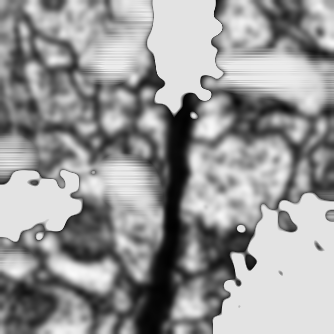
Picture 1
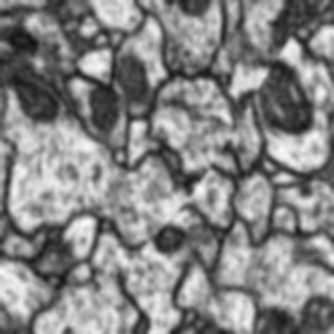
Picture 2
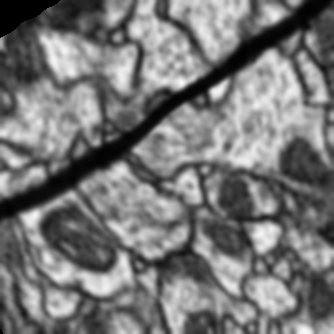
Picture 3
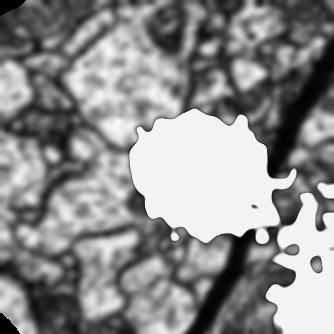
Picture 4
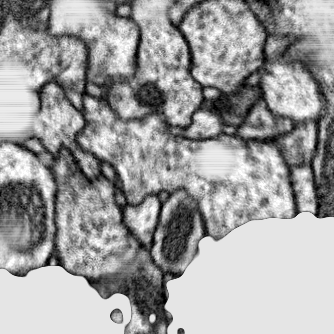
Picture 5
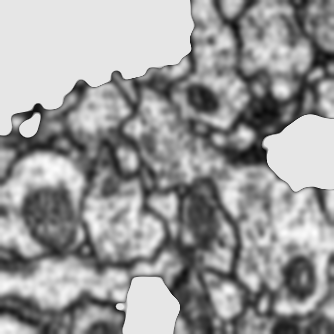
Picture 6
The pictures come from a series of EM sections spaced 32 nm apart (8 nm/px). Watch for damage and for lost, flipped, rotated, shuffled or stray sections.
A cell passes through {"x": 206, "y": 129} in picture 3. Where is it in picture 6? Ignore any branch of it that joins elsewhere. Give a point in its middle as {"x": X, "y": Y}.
{"x": 287, "y": 248}

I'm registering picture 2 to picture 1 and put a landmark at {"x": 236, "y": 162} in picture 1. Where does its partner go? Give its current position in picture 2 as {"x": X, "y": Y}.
{"x": 56, "y": 198}

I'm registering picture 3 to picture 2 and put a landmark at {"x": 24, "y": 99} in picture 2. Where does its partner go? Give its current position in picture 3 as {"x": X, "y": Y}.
{"x": 309, "y": 156}

